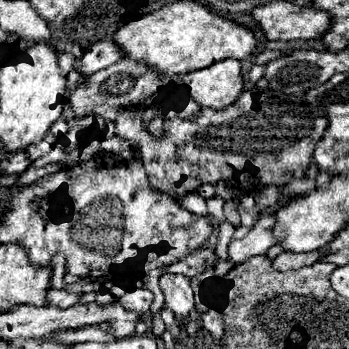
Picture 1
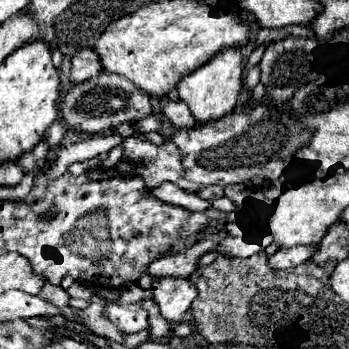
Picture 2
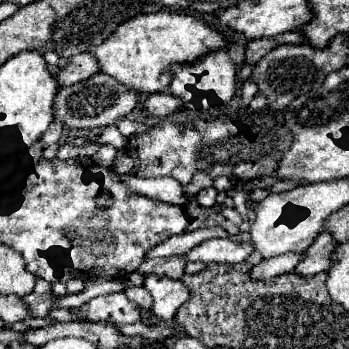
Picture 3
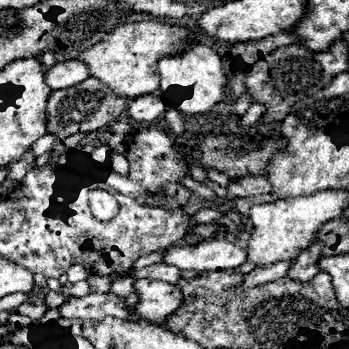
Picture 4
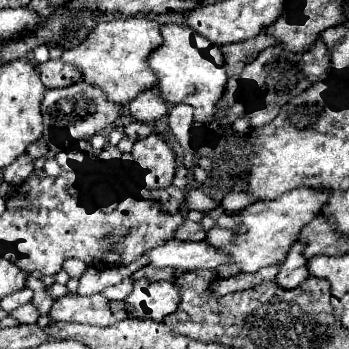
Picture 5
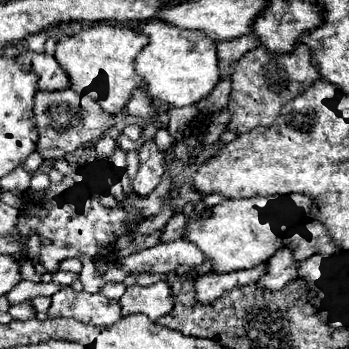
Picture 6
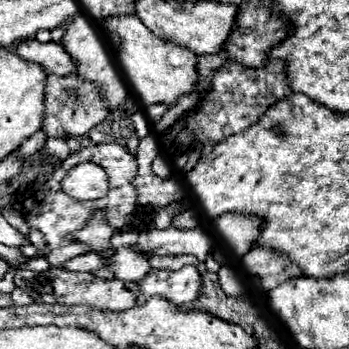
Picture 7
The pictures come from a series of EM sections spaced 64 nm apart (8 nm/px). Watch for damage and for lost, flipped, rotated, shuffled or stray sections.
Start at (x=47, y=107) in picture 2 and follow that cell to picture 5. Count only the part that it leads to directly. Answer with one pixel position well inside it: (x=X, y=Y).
(x=8, y=121)

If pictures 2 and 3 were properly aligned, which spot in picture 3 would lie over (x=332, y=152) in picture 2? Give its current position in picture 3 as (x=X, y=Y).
(x=332, y=158)

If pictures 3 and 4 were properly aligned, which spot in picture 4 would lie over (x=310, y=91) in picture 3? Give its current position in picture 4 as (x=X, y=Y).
(x=322, y=90)

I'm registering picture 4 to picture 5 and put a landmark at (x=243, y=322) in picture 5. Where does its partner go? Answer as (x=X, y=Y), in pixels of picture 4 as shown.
(x=246, y=324)

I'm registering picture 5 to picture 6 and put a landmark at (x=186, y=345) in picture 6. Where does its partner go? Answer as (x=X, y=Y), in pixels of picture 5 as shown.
(x=188, y=347)

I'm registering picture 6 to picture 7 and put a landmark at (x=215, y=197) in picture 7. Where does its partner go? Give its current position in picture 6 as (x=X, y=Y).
(x=234, y=182)

